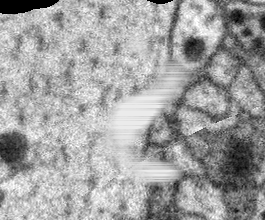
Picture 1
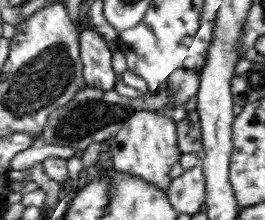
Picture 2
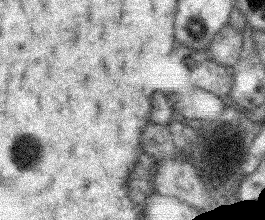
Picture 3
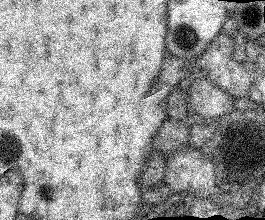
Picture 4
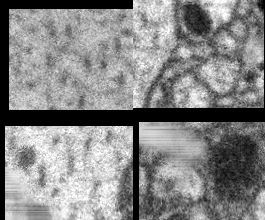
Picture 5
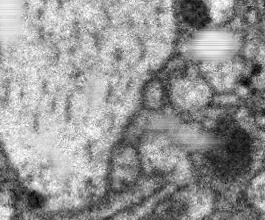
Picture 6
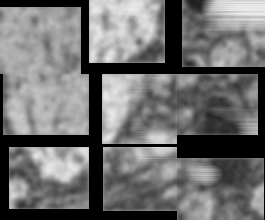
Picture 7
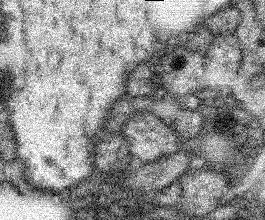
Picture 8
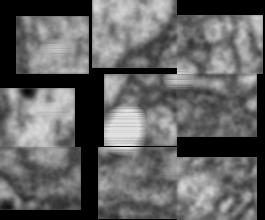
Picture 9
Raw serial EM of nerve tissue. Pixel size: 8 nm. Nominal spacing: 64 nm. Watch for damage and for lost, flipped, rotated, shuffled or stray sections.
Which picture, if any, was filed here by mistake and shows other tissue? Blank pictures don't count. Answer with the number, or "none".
2

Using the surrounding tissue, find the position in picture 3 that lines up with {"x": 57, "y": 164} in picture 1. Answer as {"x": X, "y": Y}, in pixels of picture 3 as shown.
{"x": 72, "y": 171}

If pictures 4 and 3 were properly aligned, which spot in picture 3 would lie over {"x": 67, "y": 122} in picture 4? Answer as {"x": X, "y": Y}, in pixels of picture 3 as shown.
{"x": 75, "y": 104}

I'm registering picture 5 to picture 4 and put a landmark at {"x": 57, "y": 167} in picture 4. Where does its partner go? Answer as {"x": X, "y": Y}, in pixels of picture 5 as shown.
{"x": 48, "y": 190}

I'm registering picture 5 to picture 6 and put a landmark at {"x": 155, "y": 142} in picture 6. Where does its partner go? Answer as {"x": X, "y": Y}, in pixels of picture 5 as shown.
{"x": 161, "y": 154}

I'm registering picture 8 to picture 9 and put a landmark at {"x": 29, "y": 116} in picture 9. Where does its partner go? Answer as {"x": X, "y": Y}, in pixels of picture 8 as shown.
{"x": 43, "y": 101}

